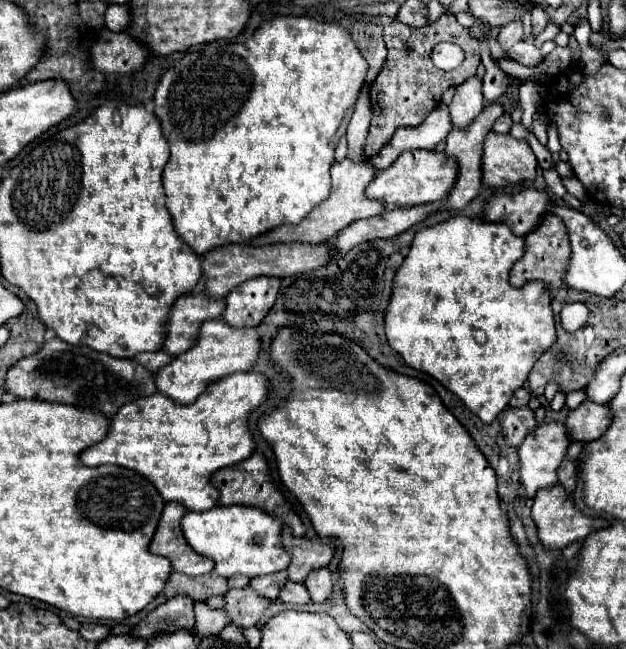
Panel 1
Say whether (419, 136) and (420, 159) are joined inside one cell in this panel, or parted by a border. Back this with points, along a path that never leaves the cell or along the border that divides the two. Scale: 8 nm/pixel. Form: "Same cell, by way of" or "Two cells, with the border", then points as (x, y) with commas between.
Two cells, with the border (378, 171), (389, 168), (403, 152), (418, 149), (434, 150)

